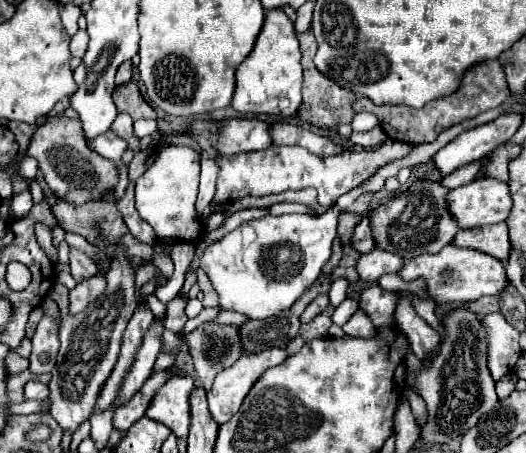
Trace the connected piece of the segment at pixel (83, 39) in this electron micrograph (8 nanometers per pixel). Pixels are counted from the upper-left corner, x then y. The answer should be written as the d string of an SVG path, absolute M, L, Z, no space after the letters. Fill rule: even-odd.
M78 29L76 35L70 41L70 53L72 53L72 57L80 57L82 59L84 53L86 53L86 49L88 49L88 33L82 31L82 29Z

